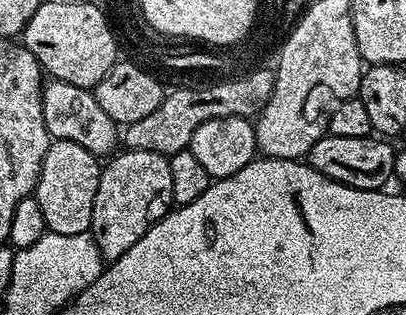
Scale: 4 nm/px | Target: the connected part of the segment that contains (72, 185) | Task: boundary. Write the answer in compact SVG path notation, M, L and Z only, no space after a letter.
M61 139L49 142L34 192L42 208L42 217L46 217L48 231L63 235L83 235L91 228L94 197L98 194L101 170L101 160L82 149L82 145Z

